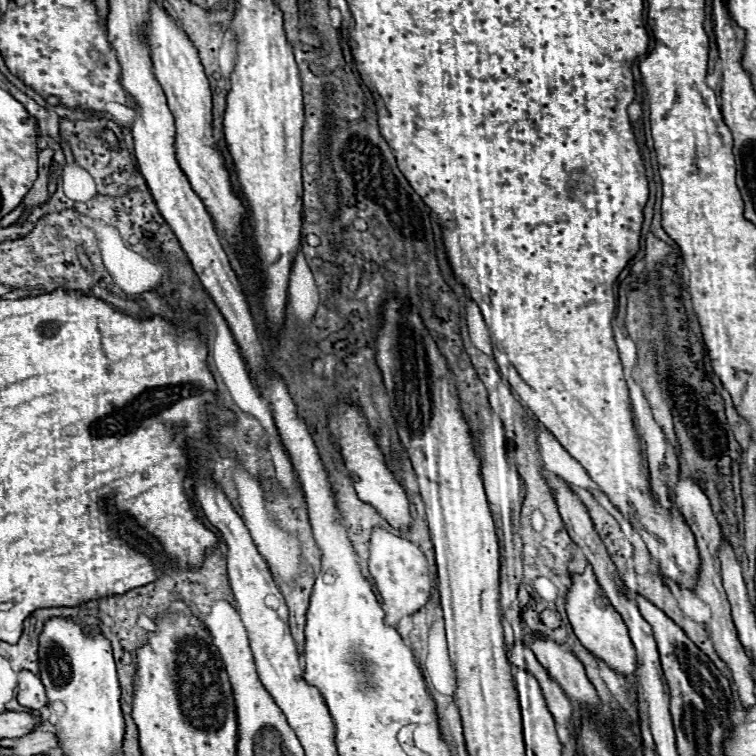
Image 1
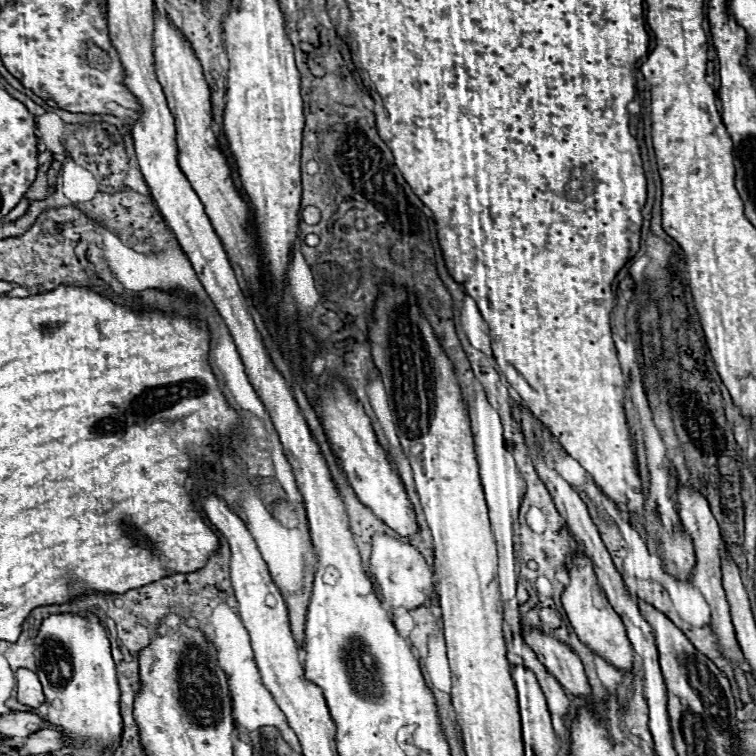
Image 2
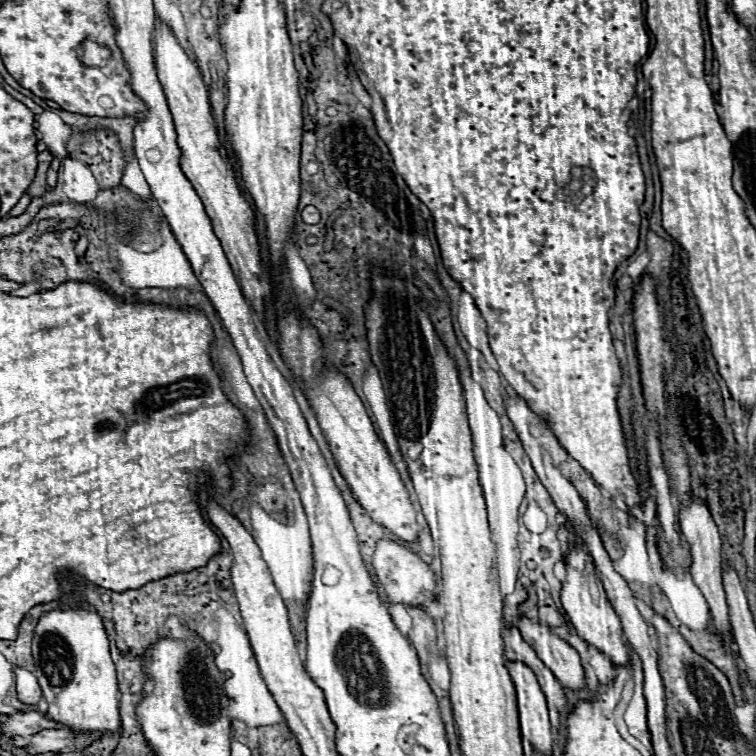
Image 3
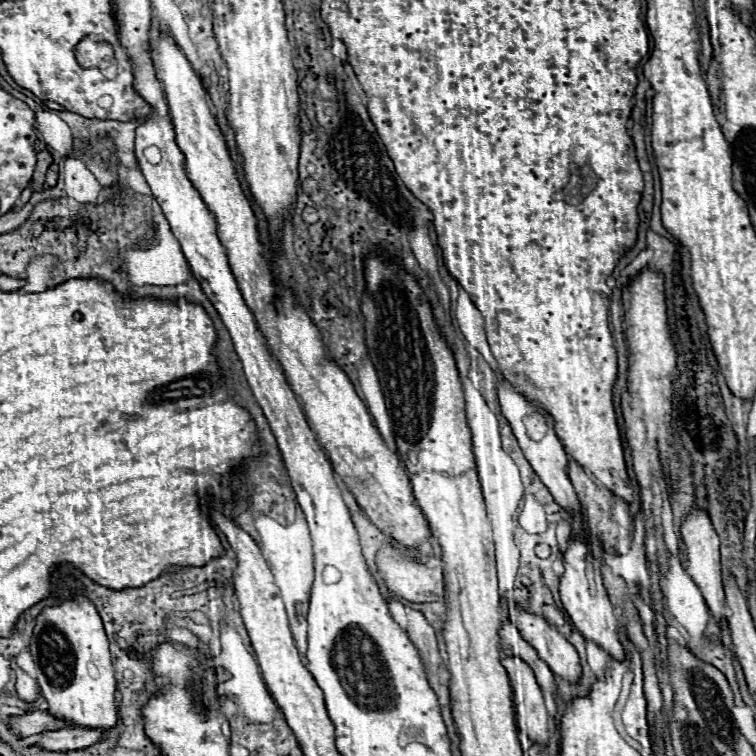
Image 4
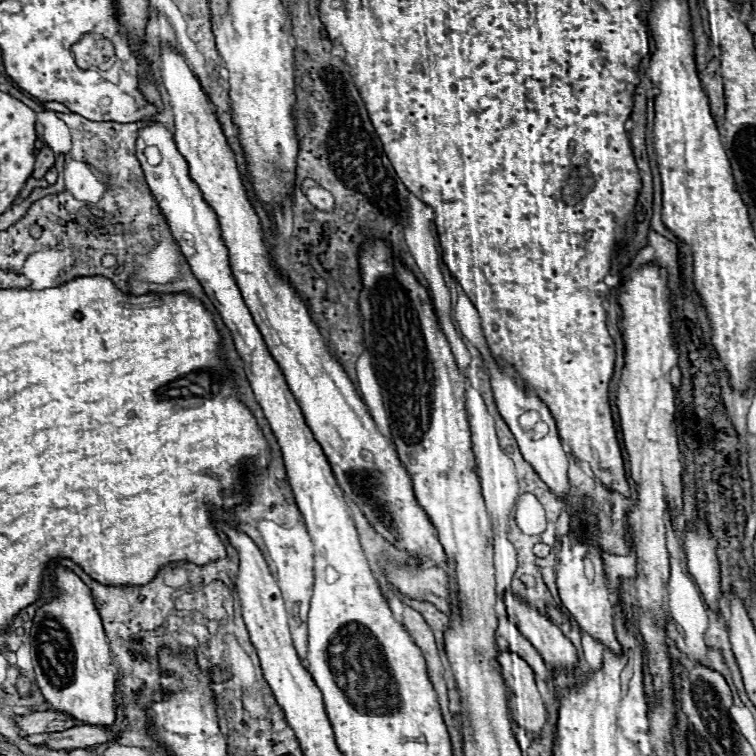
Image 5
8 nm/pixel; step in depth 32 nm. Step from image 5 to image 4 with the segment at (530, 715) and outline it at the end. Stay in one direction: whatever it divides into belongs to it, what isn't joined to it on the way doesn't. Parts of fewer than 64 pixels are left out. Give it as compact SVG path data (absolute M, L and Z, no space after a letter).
M504 658L502 660L512 690L514 690L514 708L516 722L522 732L534 742L546 746L548 736L548 710L544 706L544 696L536 682L532 668L520 658Z

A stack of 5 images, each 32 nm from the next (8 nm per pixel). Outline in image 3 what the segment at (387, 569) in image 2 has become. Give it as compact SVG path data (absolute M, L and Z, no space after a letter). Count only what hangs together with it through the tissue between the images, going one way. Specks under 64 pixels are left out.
M380 538L376 542L376 550L372 556L372 570L378 576L378 582L384 588L386 594L386 606L390 604L402 604L402 606L420 606L426 600L432 598L432 588L434 588L434 574L428 568L428 564L404 542L390 540L390 538Z

